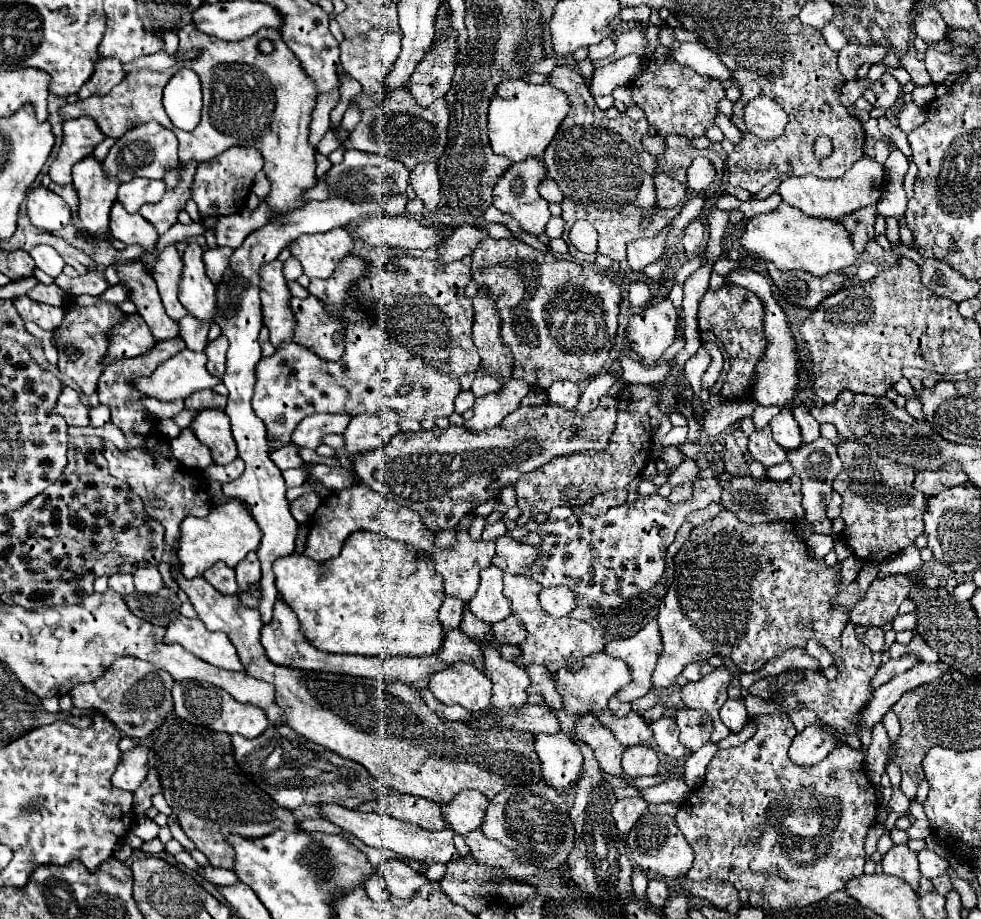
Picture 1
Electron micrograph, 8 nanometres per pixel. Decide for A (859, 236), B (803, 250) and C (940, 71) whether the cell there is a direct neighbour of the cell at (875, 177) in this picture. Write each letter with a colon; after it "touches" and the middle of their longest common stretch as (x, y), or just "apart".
A: touches (855, 210)
B: touches (806, 213)
C: apart

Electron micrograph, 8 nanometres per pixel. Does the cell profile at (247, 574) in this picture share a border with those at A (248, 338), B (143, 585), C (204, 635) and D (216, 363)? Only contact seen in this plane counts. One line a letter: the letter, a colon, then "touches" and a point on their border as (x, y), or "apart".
A: touches (259, 565)
B: apart
C: apart
D: apart

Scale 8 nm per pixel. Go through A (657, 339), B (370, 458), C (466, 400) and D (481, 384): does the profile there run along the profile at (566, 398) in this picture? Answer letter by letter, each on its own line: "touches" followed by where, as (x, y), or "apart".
A: apart
B: touches (559, 406)
C: apart
D: apart

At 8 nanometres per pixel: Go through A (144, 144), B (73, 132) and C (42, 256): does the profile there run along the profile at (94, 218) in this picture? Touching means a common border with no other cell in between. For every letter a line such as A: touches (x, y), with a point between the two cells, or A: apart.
A: touches (106, 174)
B: touches (78, 163)
C: apart

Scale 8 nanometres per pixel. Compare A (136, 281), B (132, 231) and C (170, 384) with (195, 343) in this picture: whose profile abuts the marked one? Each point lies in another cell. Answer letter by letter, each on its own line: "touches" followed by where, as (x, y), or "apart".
A: touches (178, 329)
B: apart
C: touches (194, 350)

